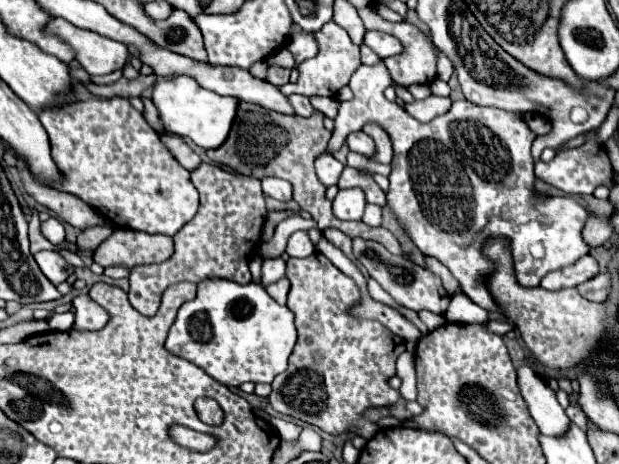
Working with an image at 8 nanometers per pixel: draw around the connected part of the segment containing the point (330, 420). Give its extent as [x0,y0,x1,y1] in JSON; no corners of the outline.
[267,253,405,441]

